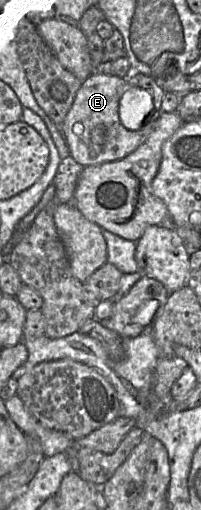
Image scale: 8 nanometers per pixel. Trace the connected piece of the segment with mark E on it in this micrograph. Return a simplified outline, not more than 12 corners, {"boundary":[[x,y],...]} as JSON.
{"boundary":[[93,73],[61,131],[82,166],[128,156],[156,128],[122,124],[126,78]]}

